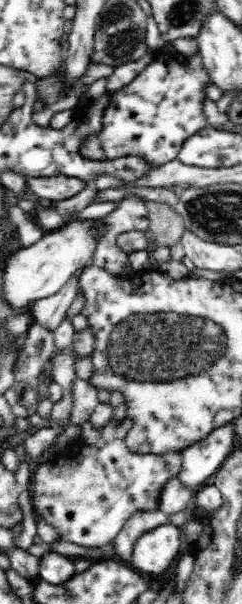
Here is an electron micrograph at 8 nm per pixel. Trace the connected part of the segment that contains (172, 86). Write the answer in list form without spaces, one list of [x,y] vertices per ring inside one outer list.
[[[160,49],[154,51],[153,62],[131,83],[113,91],[113,97],[103,111],[102,128],[80,149],[90,161],[115,161],[125,156],[139,156],[151,166],[159,167],[177,159],[188,137],[210,127],[203,110],[206,88],[212,83],[203,68],[198,51],[191,56]]]

